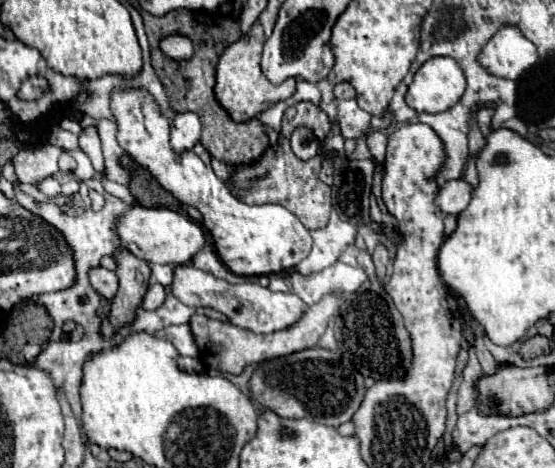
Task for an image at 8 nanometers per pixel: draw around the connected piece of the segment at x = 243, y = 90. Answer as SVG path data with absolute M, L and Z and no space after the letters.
M255 23L247 35L243 35L239 41L229 45L217 65L217 81L215 81L215 97L219 105L227 111L227 115L233 121L249 121L255 115L263 113L277 101L283 101L295 93L295 79L287 79L281 85L269 83L269 79L263 75L259 61L261 61L261 51L265 43L265 33L259 23Z

